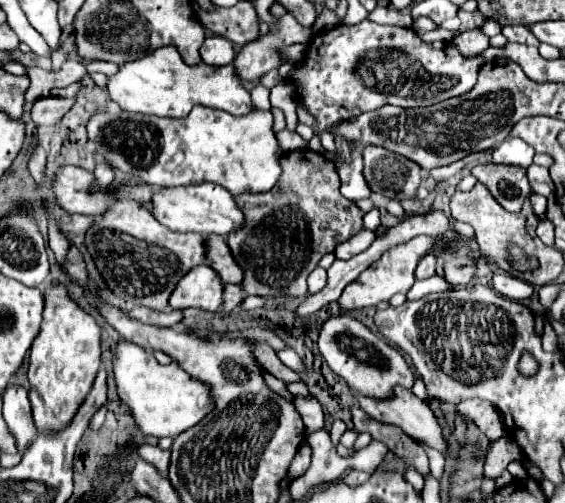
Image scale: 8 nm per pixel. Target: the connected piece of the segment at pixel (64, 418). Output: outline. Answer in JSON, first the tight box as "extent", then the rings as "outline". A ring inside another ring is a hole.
{"extent":[28,283,102,433],"outline":[[[62,283],[48,285],[44,299],[46,299],[44,321],[30,349],[30,367],[28,367],[30,393],[28,397],[32,403],[32,415],[34,415],[34,423],[38,431],[54,433],[72,421],[84,397],[92,389],[94,377],[100,367],[102,329],[96,323],[96,319],[90,313],[86,313],[68,295],[66,285]]]}

